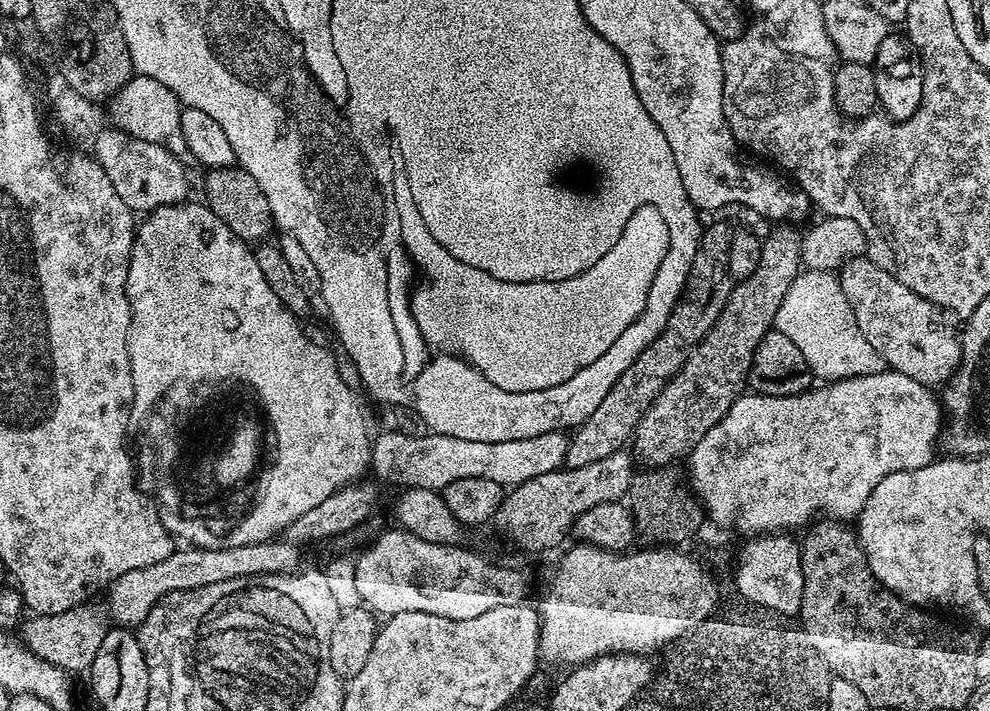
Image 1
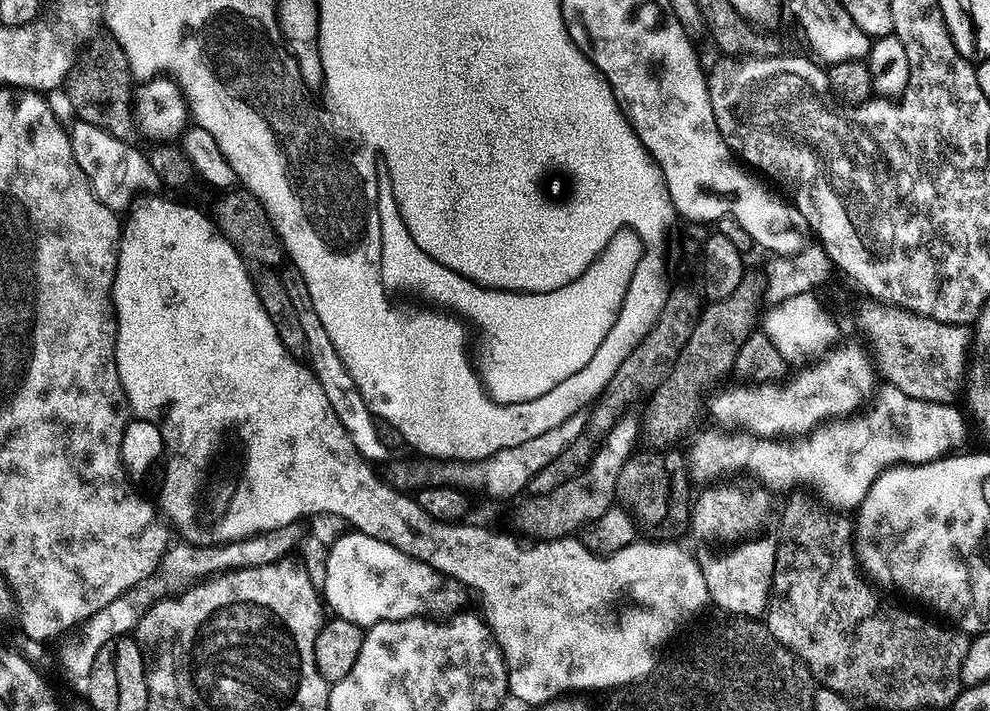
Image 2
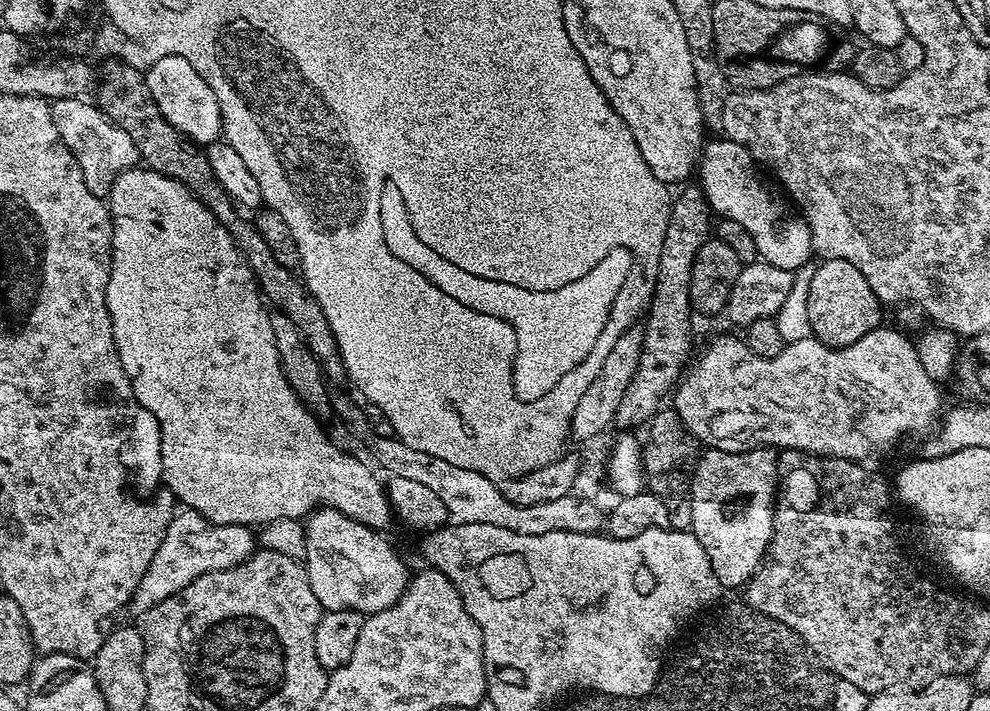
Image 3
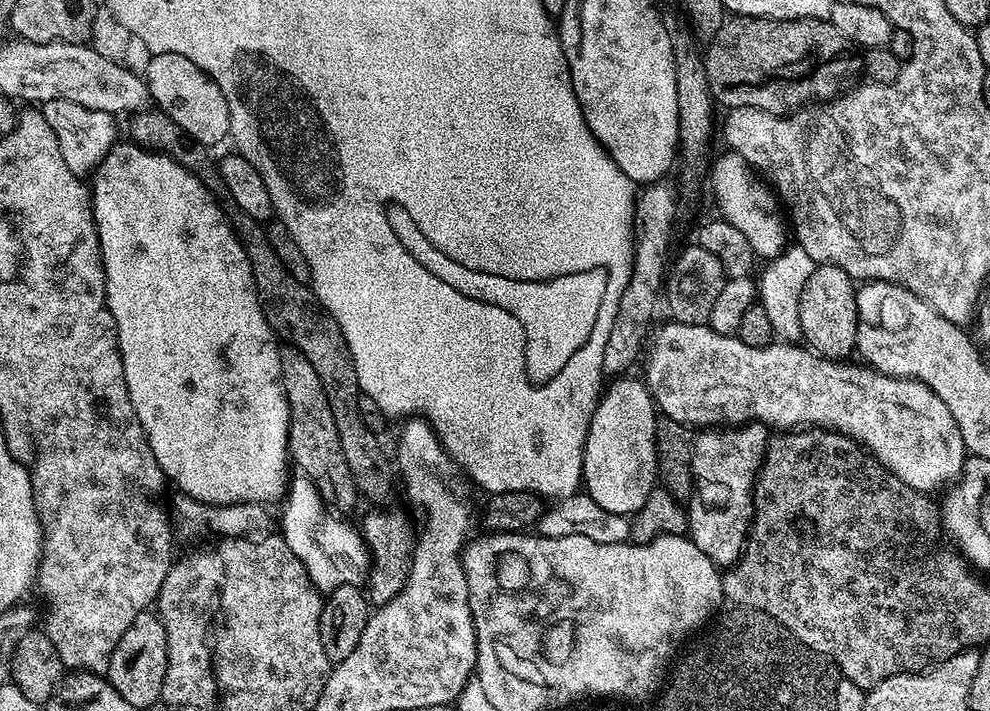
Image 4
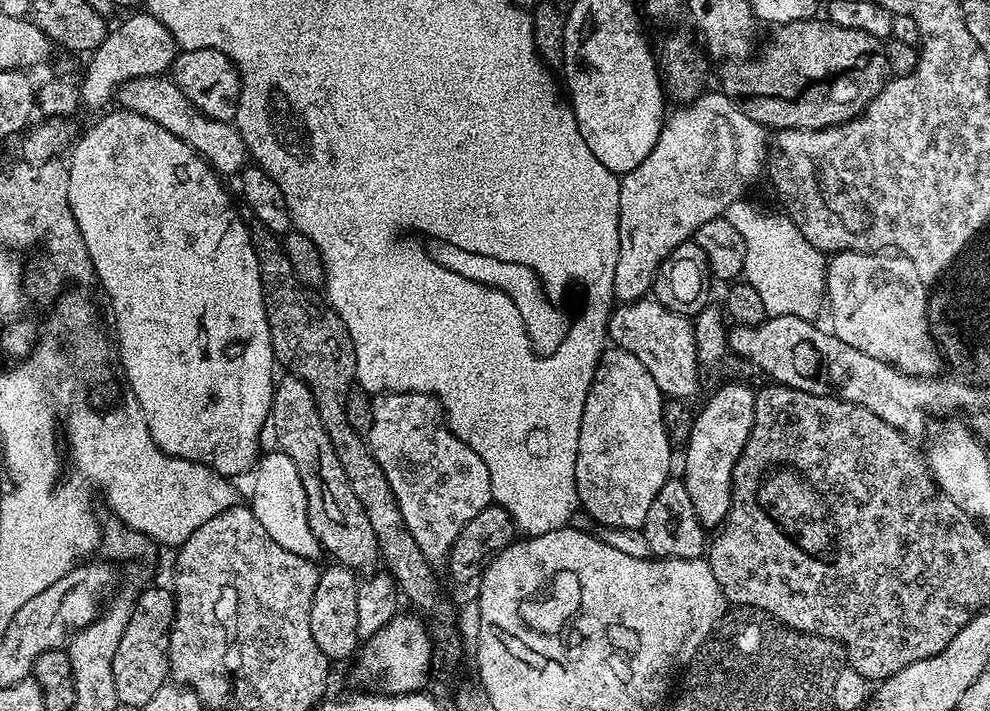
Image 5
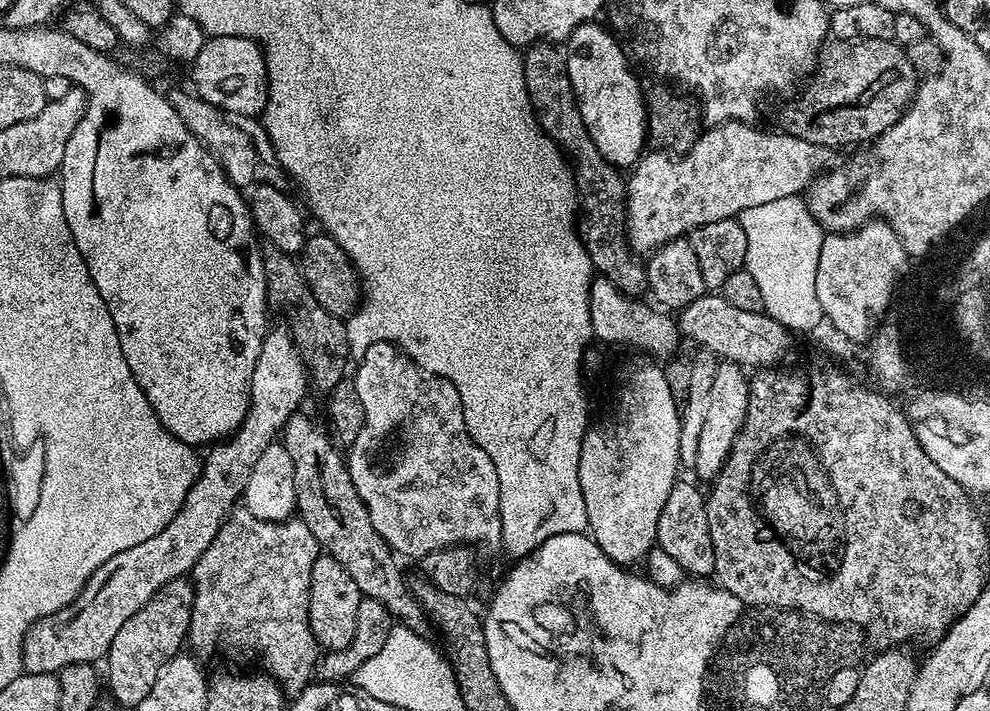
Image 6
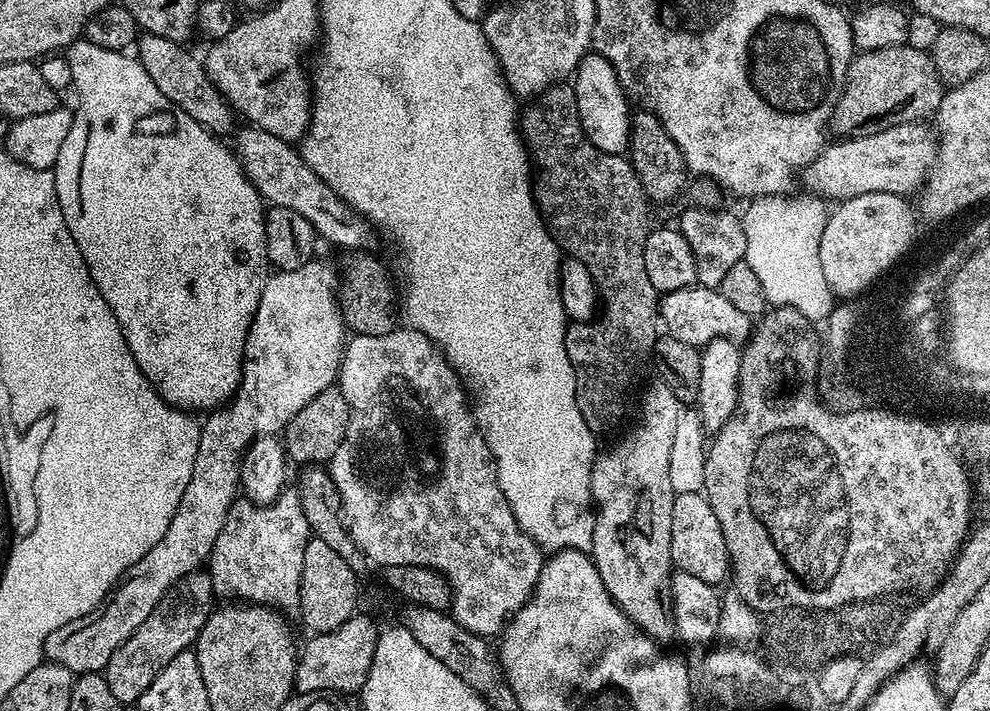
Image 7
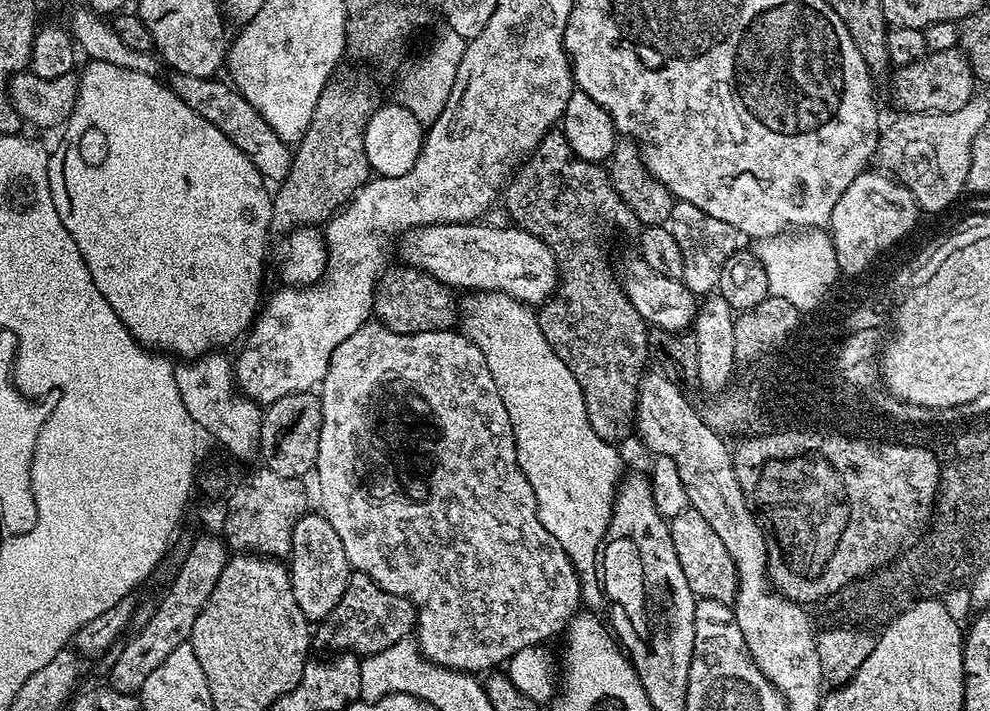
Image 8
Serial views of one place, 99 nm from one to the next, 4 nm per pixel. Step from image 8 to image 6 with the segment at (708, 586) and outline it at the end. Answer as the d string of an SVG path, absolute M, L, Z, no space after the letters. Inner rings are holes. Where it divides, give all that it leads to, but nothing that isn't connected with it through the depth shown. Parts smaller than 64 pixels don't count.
M677 479L675 486L662 506L662 514L658 514L658 530L656 531L656 544L678 566L682 566L685 573L696 578L708 578L714 573L714 546L710 542L710 522L706 514L706 496L703 491L695 488L697 485L691 479Z

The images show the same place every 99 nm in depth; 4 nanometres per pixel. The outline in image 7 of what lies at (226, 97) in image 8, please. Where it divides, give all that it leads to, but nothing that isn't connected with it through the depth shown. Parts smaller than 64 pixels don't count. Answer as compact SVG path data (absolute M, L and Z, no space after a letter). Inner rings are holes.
M144 32L134 45L135 55L146 70L146 74L154 78L154 86L158 86L158 90L162 90L162 94L170 98L174 106L178 106L178 110L190 114L194 122L201 124L213 136L231 137L238 128L237 113L225 100L224 95L213 86L208 71L204 69L201 57L191 56L186 49L184 44L176 44L168 38L158 38L156 34L149 32Z

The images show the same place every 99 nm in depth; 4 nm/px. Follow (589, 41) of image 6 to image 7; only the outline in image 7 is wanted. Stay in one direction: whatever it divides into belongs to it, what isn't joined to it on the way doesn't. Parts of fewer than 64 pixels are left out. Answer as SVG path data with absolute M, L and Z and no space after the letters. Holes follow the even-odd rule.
M595 50L584 55L574 73L574 89L586 138L599 150L614 155L623 153L628 147L628 135L632 125L632 112L628 108L630 100L605 56Z

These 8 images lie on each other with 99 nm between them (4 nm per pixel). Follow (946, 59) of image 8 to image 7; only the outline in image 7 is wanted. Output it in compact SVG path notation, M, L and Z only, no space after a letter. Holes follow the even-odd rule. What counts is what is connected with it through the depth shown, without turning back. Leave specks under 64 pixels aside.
M908 44L902 46L890 46L886 50L870 50L869 52L860 52L853 55L852 68L860 76L860 92L856 92L856 88L852 88L852 80L846 78L844 83L844 92L840 95L840 101L836 104L834 113L834 128L844 134L847 130L852 130L863 124L868 124L872 121L879 121L881 118L888 118L890 111L887 108L892 107L900 100L918 98L918 104L928 114L935 113L940 107L942 98L946 91L946 85L940 80L940 74L935 69L929 53L924 50L912 49Z

